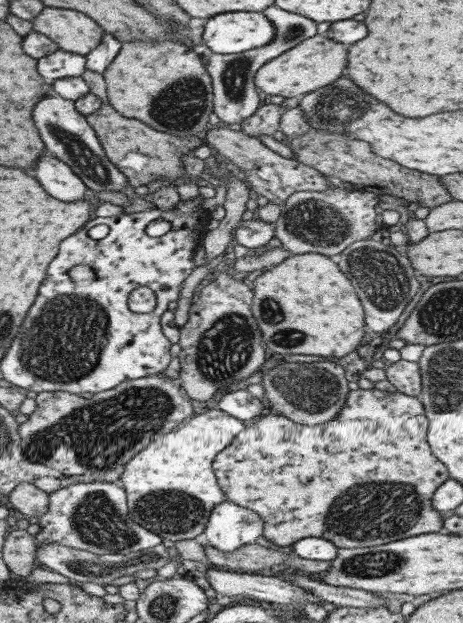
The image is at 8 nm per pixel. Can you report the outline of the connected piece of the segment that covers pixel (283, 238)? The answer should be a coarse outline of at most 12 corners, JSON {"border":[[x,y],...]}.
{"border":[[329,187],[284,202],[274,236],[329,258],[381,232],[378,193]]}

